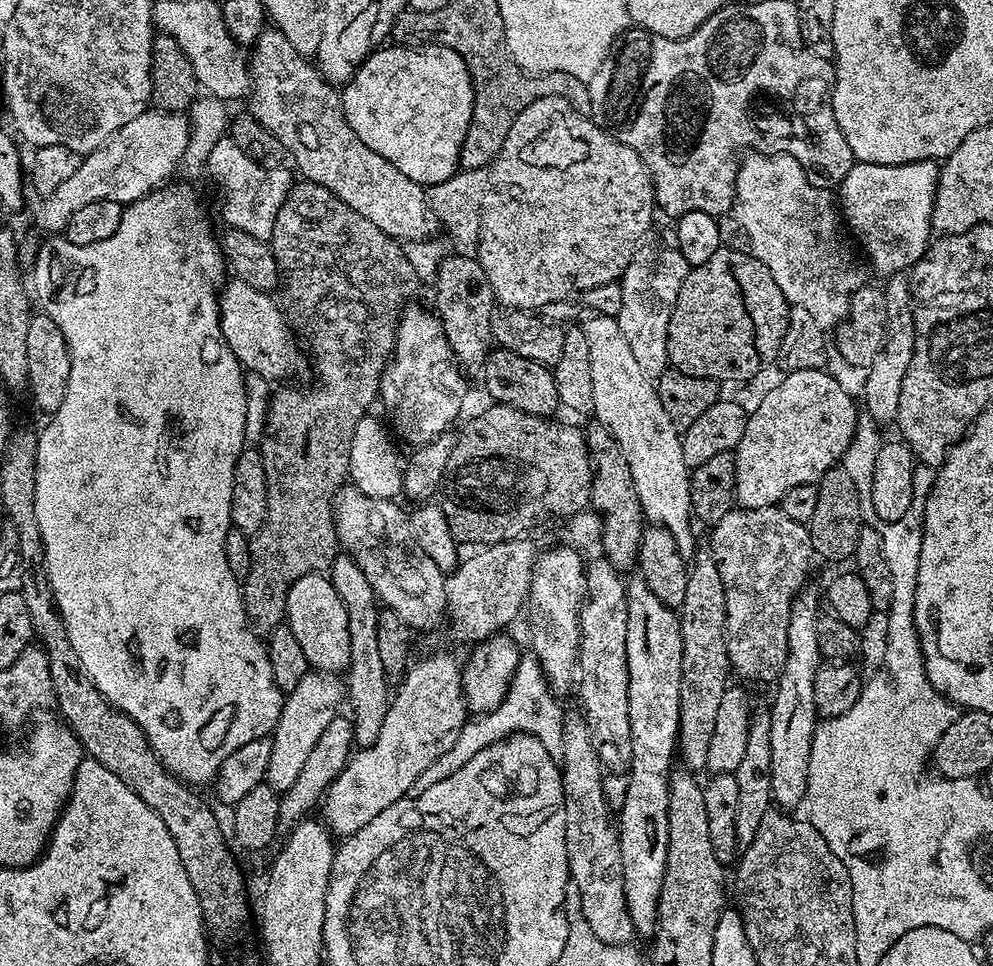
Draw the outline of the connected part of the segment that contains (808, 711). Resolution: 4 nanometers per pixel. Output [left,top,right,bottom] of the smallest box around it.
[769,586,822,810]

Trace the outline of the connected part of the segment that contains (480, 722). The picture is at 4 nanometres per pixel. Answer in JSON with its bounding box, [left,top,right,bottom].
[423,654,566,782]

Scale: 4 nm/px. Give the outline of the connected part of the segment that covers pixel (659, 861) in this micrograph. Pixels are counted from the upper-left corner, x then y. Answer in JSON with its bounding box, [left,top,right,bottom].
[618,578,682,938]

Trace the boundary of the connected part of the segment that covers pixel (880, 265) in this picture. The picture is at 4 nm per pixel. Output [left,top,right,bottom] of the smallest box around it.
[838,160,940,278]

